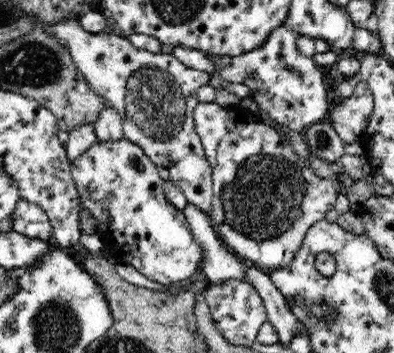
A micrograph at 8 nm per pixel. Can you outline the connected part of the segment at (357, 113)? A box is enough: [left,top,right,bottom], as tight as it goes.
[328,82,374,144]

